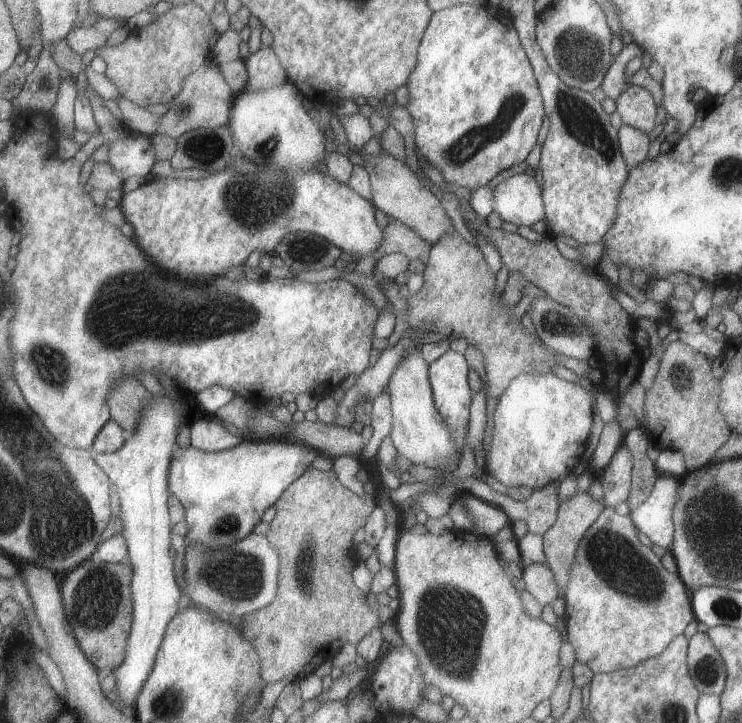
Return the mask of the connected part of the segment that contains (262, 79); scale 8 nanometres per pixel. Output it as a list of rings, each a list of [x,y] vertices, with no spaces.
[[[262,47],[246,60],[251,75],[250,89],[260,90],[290,82],[289,73],[273,47]]]

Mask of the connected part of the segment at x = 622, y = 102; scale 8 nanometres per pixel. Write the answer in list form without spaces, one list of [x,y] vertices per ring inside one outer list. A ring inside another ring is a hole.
[[[630,84],[615,101],[623,125],[649,134],[658,124],[657,105],[648,90]]]

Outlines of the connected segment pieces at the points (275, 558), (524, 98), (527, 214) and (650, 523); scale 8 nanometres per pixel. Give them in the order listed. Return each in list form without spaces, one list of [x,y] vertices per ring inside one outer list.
[[[254,532],[244,540],[218,550],[187,540],[185,558],[186,572],[184,578],[180,578],[180,584],[186,582],[186,594],[205,609],[224,618],[232,616],[236,624],[243,624],[240,619],[270,606],[278,598],[282,558],[266,535]]]
[[[462,4],[439,11],[435,14],[429,32],[423,41],[419,58],[417,70],[411,77],[410,85],[408,85],[411,96],[407,108],[415,120],[416,144],[417,150],[419,150],[416,153],[420,160],[422,157],[427,157],[432,164],[442,170],[448,182],[455,186],[468,188],[470,191],[487,186],[489,181],[502,171],[526,161],[528,154],[537,146],[536,142],[538,142],[542,122],[544,122],[545,111],[541,91],[533,74],[531,63],[523,50],[518,32],[507,10],[493,7],[490,4],[483,6]]]
[[[525,173],[500,182],[493,189],[493,200],[493,212],[517,227],[532,227],[537,221],[546,220],[542,190],[535,178]]]
[[[660,475],[650,496],[632,507],[629,515],[639,532],[644,533],[654,545],[667,550],[673,546],[672,512],[679,484],[678,479]]]

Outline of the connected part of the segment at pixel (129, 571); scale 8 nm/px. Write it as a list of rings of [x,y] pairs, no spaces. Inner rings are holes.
[[[93,559],[82,563],[74,572],[67,573],[63,584],[63,595],[68,610],[69,622],[74,628],[75,635],[78,637],[84,652],[92,659],[96,666],[104,671],[109,667],[120,668],[128,658],[128,646],[130,646],[130,634],[134,630],[134,613],[136,604],[134,604],[134,577],[136,570],[130,564],[104,563],[98,568],[98,563]]]

